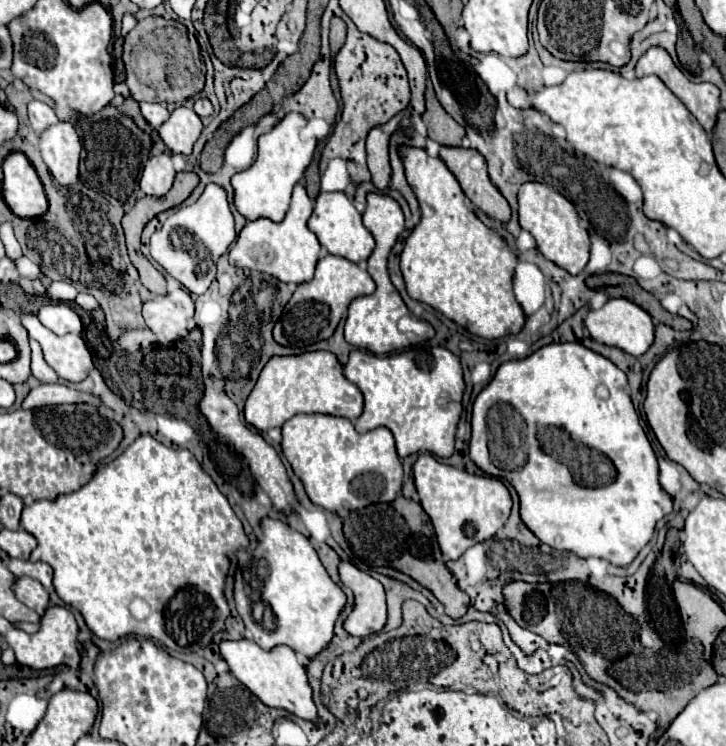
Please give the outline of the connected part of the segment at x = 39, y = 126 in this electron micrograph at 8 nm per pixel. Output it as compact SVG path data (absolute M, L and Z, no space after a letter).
M31 100L29 102L29 122L31 122L33 130L37 134L41 134L49 124L57 124L59 118L55 116L55 112L49 104L39 102L39 100Z

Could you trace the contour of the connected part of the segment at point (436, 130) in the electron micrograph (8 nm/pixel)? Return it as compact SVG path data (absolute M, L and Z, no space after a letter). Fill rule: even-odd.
M431 84L427 86L425 92L425 100L427 100L427 112L423 114L423 122L427 124L429 130L429 138L439 142L441 146L461 146L461 140L465 138L465 128L459 126L439 104L439 100L435 98L435 92L431 88Z

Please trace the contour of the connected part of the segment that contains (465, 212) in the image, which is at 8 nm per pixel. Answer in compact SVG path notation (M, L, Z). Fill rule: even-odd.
M401 148L401 156L405 160L407 182L421 208L421 222L401 252L407 294L439 310L475 336L489 340L507 334L515 336L525 322L525 314L513 294L517 256L495 230L487 228L473 214L457 178L441 158L431 158L421 148Z

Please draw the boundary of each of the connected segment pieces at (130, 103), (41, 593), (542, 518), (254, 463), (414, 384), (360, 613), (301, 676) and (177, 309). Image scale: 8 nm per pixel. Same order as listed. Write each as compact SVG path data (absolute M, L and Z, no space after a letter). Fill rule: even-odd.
M127 96L127 98L125 98L125 102L121 104L121 110L123 110L127 116L131 116L131 118L137 122L137 126L139 126L139 128L143 128L143 130L147 130L147 132L149 132L149 124L143 120L143 116L141 116L141 112L139 112L139 102L137 102L135 98Z
M19 576L19 578L15 578L13 592L25 606L35 610L37 614L45 614L45 608L49 606L49 594L37 580L33 580L29 576Z
M563 342L563 344L549 344L533 352L531 356L523 360L509 360L499 366L493 380L479 392L479 396L473 402L473 436L469 442L471 460L489 476L507 480L513 484L513 488L519 494L521 500L521 518L525 526L543 542L549 544L555 550L573 552L579 558L603 558L609 560L615 566L629 566L635 556L649 544L655 532L655 524L673 510L673 500L667 492L663 492L659 484L659 466L657 456L645 436L645 430L639 422L639 416L635 412L635 406L625 392L627 376L623 370L619 370L611 360L603 358L601 354L591 352L589 348L577 344L577 342ZM603 384L609 390L609 398L597 396L597 386ZM505 402L511 404L523 418L523 426L527 426L527 438L529 438L529 456L527 464L521 470L501 470L497 468L489 458L487 448L487 412L491 406ZM539 440L543 442L543 448L547 456L555 456L555 460L563 462L541 462L541 448Z
M209 376L207 378L207 384L203 388L203 398L199 402L199 410L201 414L207 418L209 426L223 438L227 438L227 442L231 442L235 446L235 450L239 450L245 460L249 462L249 468L251 468L251 474L255 476L255 480L259 482L259 486L269 494L273 506L277 510L287 510L287 506L291 502L297 502L295 498L295 492L293 492L293 486L289 482L289 476L285 472L285 466L279 458L279 454L257 434L257 432L251 432L245 428L245 424L239 420L239 408L237 404L225 394L225 386L223 386L223 380L215 378L215 376Z
M415 346L397 354L389 356L375 356L369 352L353 350L349 354L349 362L345 366L345 376L353 384L359 386L359 390L365 396L365 410L355 422L357 432L367 432L379 426L385 426L393 432L395 442L397 442L397 454L401 458L407 458L409 454L415 452L429 452L439 458L449 458L453 454L453 442L455 442L455 430L463 412L461 398L465 390L465 380L463 380L463 370L459 358L449 352L443 346ZM441 392L447 392L453 398L453 404L449 408L439 408L437 398Z
M351 562L339 564L341 582L353 592L353 612L345 618L343 630L351 636L371 636L379 632L387 622L385 590L379 580L357 570Z
M221 640L219 652L223 660L229 664L231 674L245 684L263 704L287 710L299 718L315 720L317 710L311 700L311 686L307 682L307 674L303 664L295 658L295 652L287 646L275 646L271 650L259 648L253 640Z
M185 288L171 290L155 300L143 304L143 318L149 330L155 334L163 334L169 342L185 338L191 328L195 328L193 320L195 304Z

